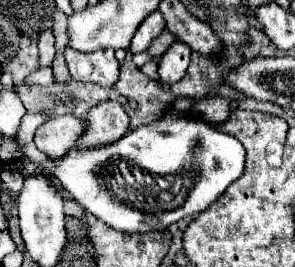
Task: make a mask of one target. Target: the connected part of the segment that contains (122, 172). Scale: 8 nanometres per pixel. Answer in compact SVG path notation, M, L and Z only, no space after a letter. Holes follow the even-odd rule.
M167 113L151 125L129 131L125 139L109 147L97 151L69 151L59 161L45 159L41 153L35 153L31 159L39 161L49 175L63 185L69 197L109 227L123 233L145 233L197 215L217 201L223 191L241 177L245 149L239 139L211 127L199 117ZM147 171L159 171L159 175L171 183L169 191L161 189L161 177L153 177ZM175 185L177 197L171 193Z

